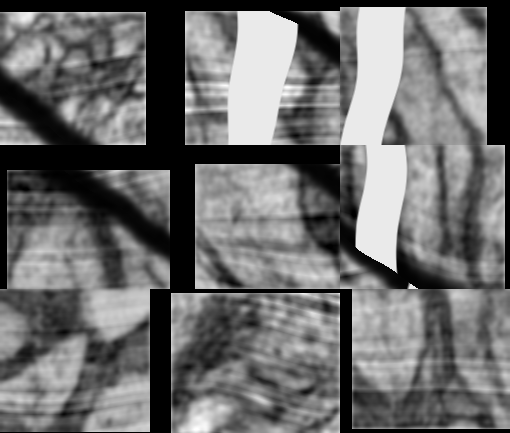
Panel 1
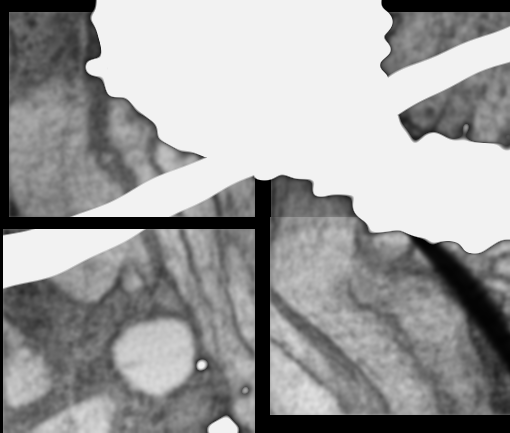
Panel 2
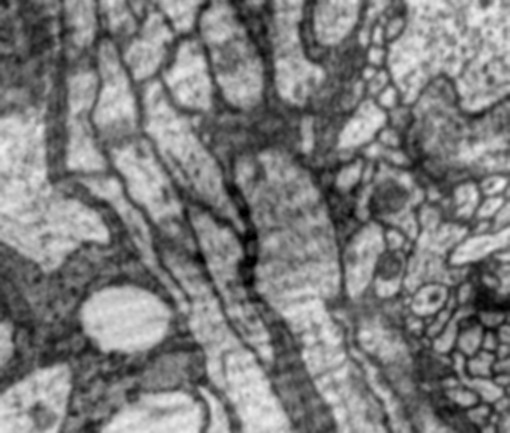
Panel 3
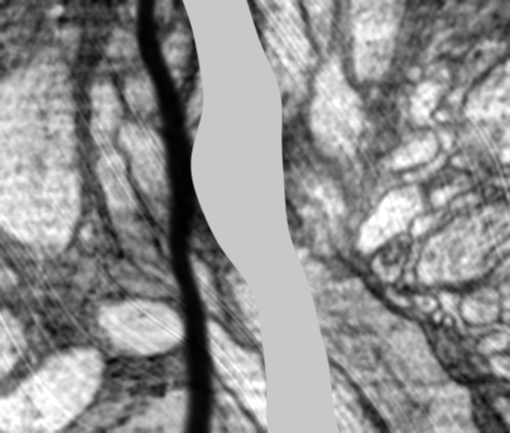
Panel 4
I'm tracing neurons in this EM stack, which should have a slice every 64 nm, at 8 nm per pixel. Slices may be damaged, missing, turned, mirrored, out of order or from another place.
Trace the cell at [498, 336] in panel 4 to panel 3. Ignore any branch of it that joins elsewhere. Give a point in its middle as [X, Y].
[508, 333]

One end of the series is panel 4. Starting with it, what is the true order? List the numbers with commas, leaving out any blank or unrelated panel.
4, 1, 2, 3

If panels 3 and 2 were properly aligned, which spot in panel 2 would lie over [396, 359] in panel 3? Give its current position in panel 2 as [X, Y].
[451, 344]

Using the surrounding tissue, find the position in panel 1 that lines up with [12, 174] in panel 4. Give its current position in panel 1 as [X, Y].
[358, 306]

